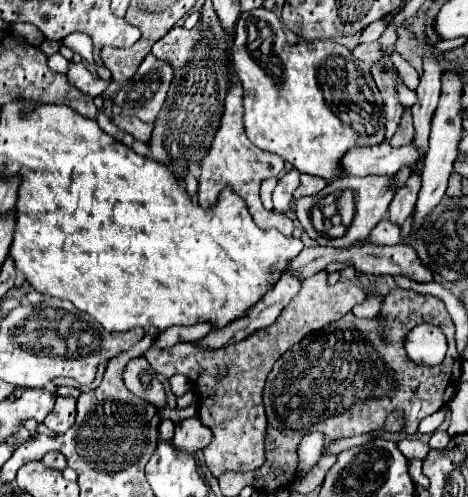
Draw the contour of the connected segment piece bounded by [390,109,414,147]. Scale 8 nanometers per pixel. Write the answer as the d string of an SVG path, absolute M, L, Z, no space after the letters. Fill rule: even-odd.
M406 109L406 111L404 111L404 115L402 115L402 121L400 121L398 131L396 131L396 133L394 133L394 137L390 139L390 145L392 145L392 147L404 147L404 145L412 143L412 139L414 139L412 113L410 113L410 109Z

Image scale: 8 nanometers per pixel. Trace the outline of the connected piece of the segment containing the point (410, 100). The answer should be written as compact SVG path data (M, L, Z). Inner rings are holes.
M402 81L396 85L396 91L398 91L398 99L402 101L404 107L412 107L416 103L416 93L412 89L408 89Z

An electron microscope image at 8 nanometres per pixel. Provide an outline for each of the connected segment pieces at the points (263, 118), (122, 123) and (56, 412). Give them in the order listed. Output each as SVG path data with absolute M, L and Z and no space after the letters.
M258 7L240 15L230 59L234 73L244 87L244 129L248 139L264 151L282 155L298 171L332 181L340 177L338 165L348 149L356 145L376 145L384 139L382 97L372 79L370 67L354 59L352 51L344 45L334 41L304 41L304 45L290 45L276 13Z
M116 115L112 119L114 125L118 125L120 129L128 131L134 139L142 139L142 141L148 141L150 139L150 133L154 129L154 125L150 123L142 123L140 119L132 119L132 117L122 117L122 115Z
M56 397L54 409L44 419L46 427L54 433L66 433L76 421L76 399L74 397Z

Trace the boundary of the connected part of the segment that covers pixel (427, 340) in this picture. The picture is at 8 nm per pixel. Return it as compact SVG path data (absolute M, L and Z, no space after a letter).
M416 325L408 335L404 347L408 358L418 365L433 367L438 365L446 355L446 337L432 325Z

